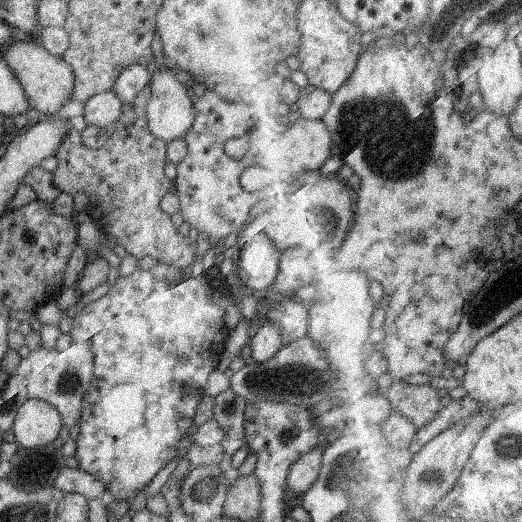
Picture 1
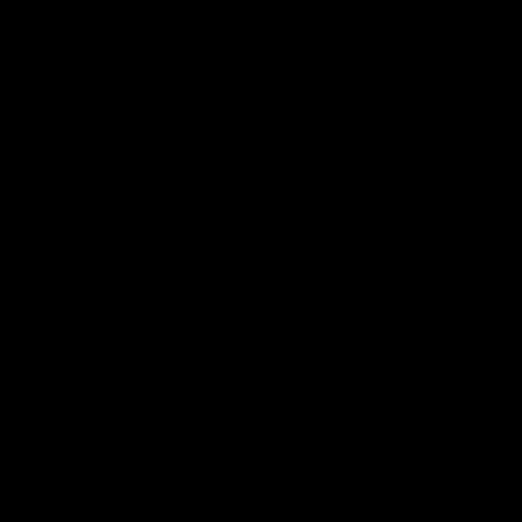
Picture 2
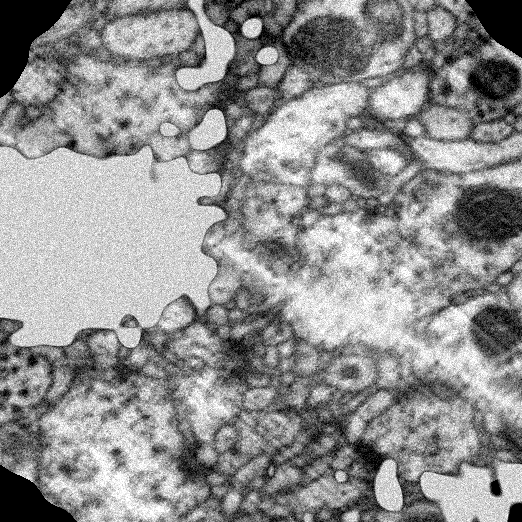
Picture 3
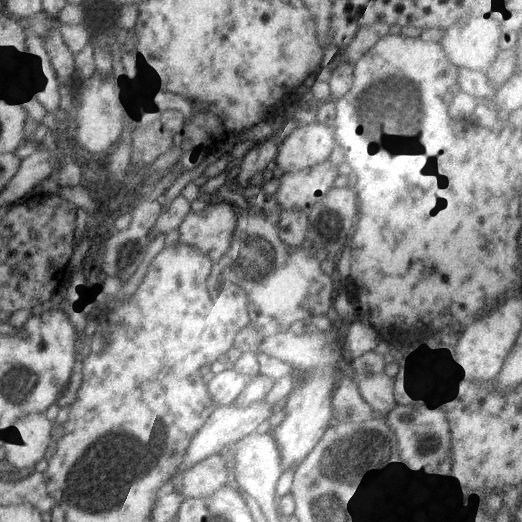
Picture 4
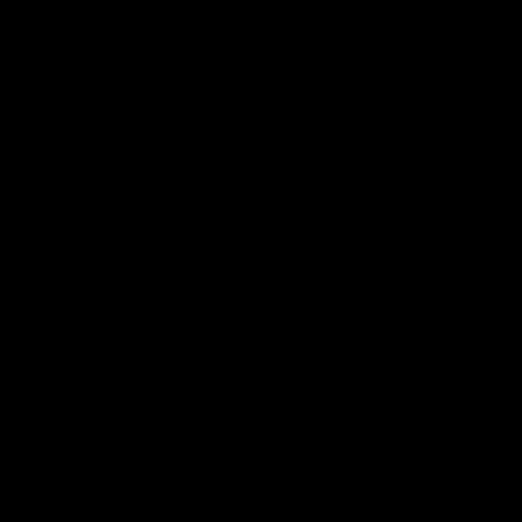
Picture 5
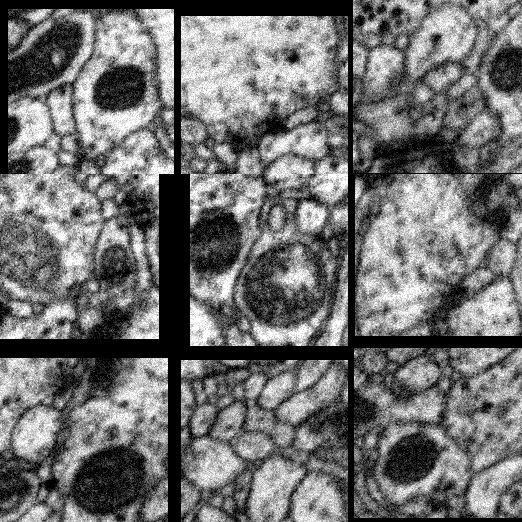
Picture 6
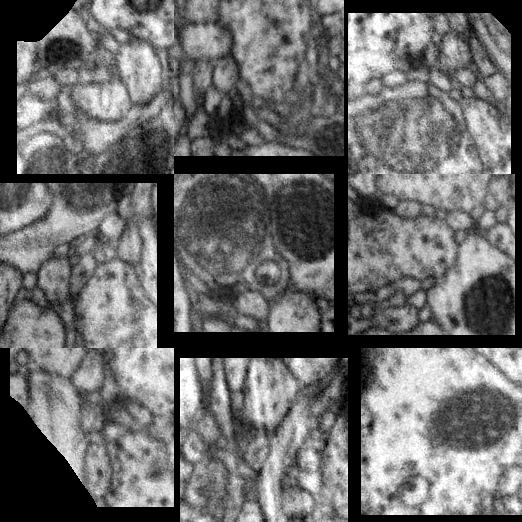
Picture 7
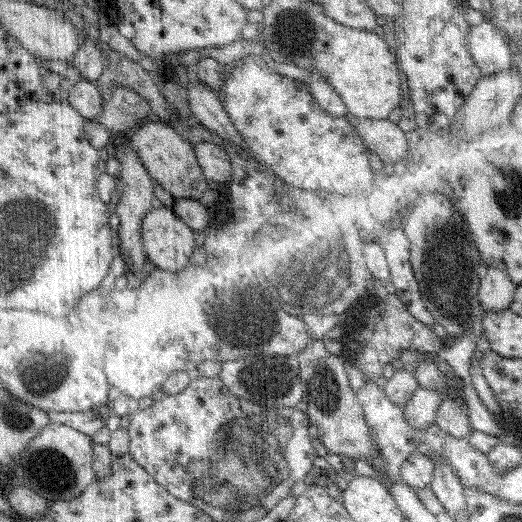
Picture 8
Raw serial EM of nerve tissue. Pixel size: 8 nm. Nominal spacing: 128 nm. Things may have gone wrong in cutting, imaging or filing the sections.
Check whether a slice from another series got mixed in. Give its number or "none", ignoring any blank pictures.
none

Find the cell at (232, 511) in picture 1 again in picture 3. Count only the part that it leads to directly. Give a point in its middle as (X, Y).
(443, 123)

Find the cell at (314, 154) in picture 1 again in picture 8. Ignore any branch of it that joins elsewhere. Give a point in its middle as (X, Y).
(168, 244)

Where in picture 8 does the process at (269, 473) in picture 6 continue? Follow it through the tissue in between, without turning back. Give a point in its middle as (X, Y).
(509, 335)

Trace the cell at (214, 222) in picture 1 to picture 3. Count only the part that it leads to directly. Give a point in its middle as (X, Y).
(213, 398)

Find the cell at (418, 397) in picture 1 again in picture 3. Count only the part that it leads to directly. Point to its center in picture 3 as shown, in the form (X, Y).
(243, 51)

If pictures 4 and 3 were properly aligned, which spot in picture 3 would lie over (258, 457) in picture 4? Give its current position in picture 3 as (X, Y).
(402, 109)

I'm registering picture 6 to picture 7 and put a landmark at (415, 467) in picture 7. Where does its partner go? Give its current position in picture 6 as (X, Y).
(284, 21)

